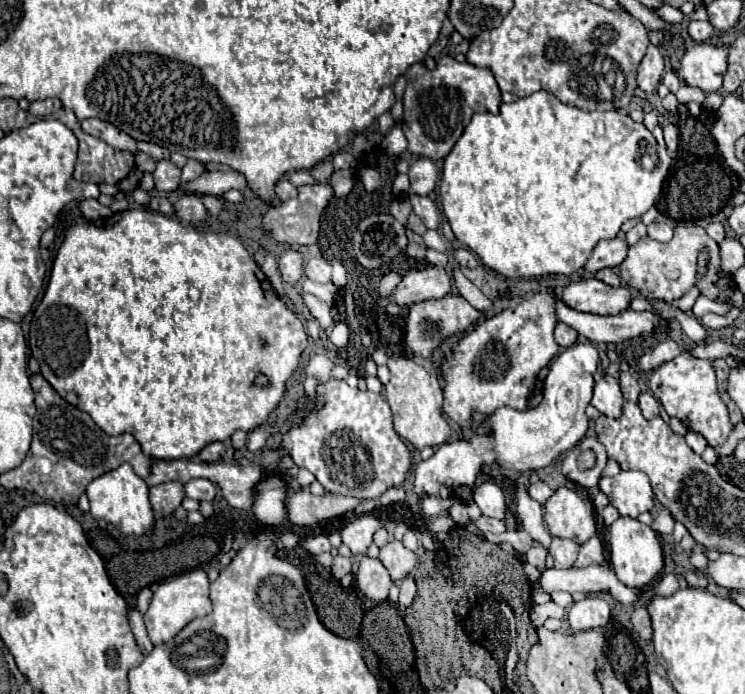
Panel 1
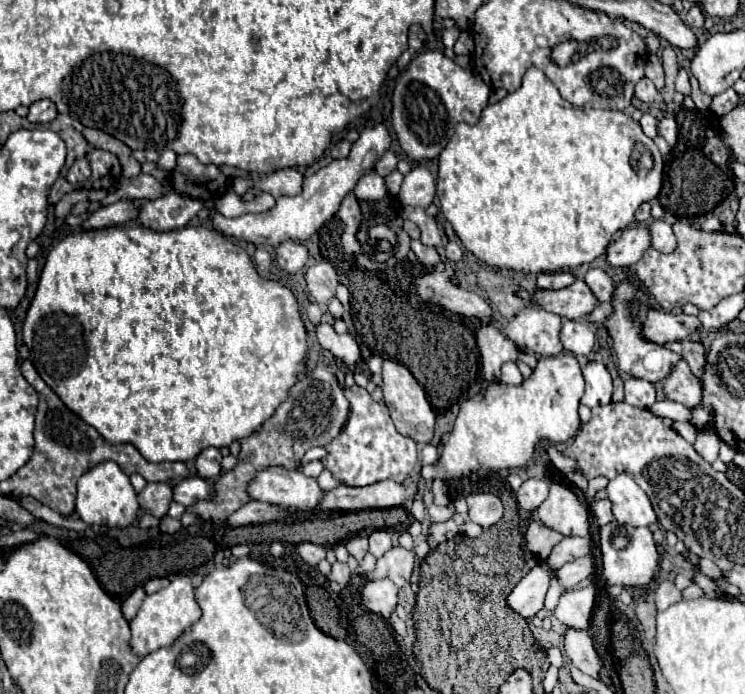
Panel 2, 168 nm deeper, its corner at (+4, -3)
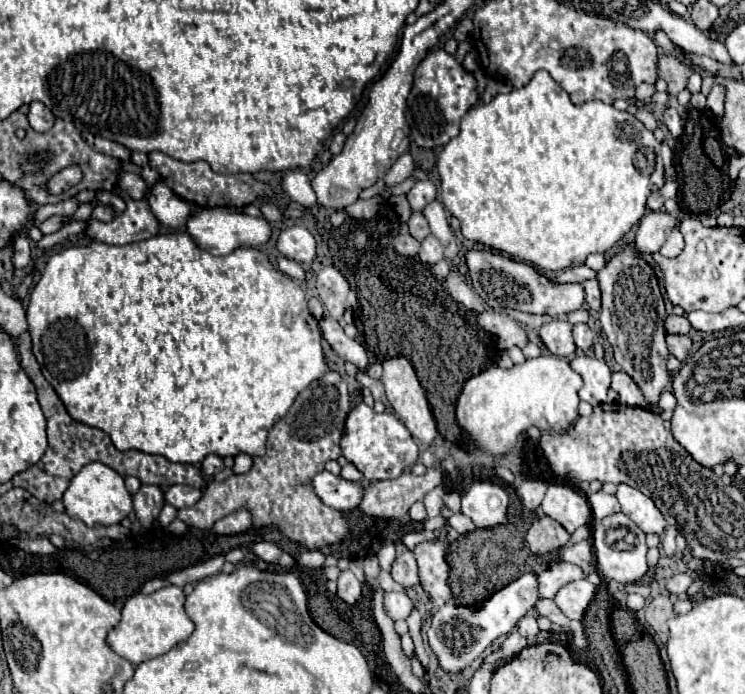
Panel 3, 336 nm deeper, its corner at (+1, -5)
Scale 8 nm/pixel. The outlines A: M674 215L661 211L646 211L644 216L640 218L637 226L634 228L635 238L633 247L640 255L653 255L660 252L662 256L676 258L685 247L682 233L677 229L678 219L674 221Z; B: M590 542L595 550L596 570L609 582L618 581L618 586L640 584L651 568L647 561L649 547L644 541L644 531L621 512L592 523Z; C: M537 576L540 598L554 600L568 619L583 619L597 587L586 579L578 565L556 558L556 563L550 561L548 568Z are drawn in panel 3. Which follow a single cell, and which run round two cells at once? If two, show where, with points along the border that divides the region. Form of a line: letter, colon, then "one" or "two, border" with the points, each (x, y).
A: two, border (676, 226), (668, 233), (659, 251)
B: one
C: two, border (585, 578), (579, 578), (565, 584), (555, 594), (554, 599)

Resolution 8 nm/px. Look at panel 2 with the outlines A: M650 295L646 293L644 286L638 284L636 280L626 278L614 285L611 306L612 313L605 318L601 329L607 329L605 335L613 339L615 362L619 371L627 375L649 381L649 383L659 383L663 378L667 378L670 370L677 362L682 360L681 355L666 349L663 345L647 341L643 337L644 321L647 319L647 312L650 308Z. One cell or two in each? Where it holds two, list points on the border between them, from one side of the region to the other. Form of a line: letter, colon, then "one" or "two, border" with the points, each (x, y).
A: one

